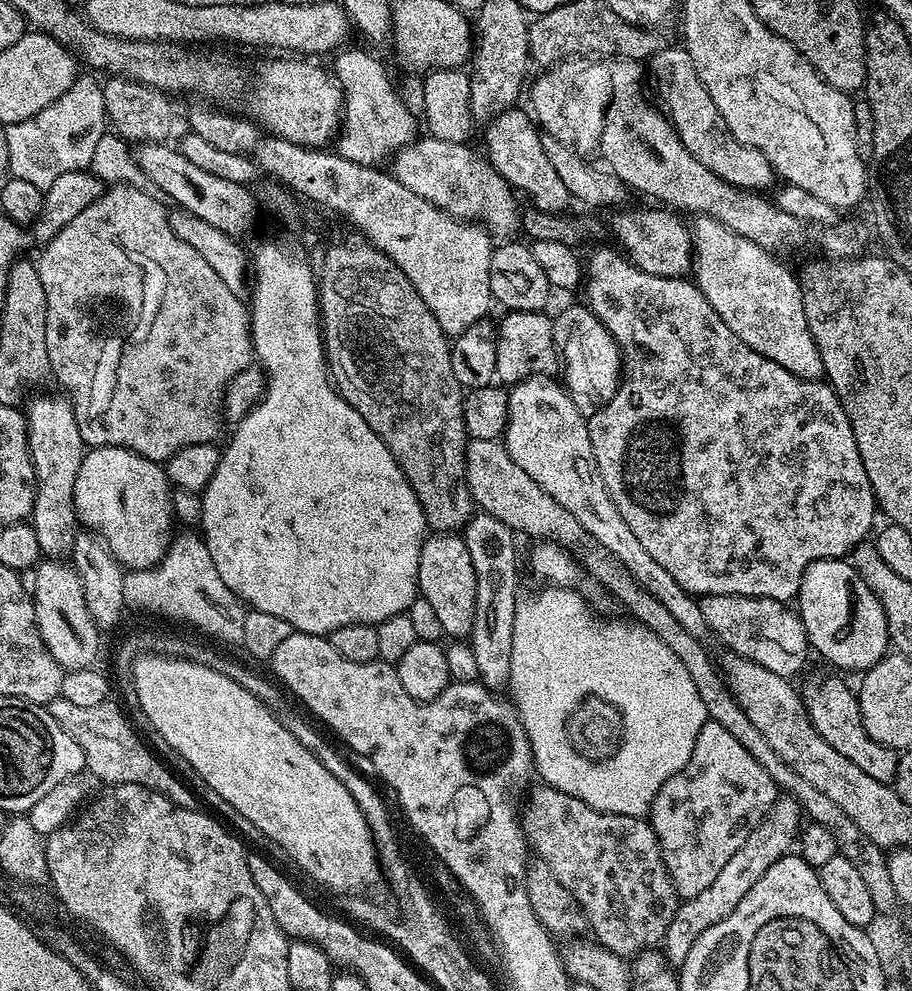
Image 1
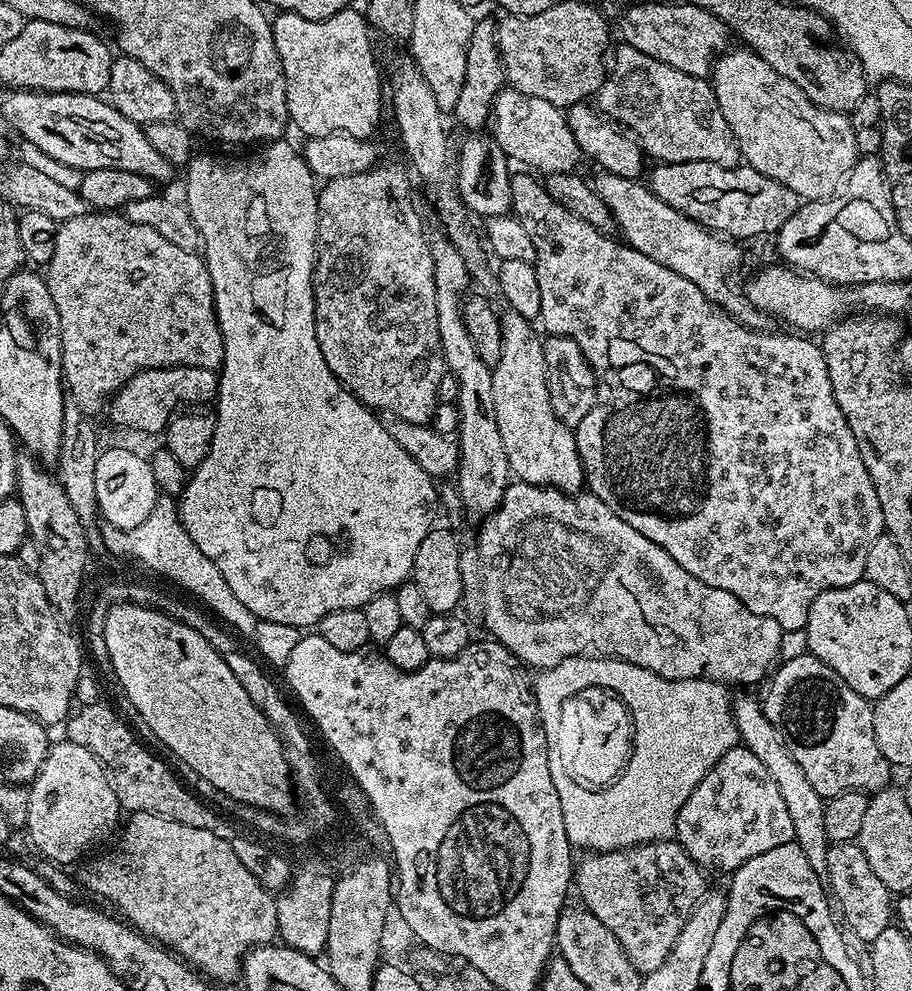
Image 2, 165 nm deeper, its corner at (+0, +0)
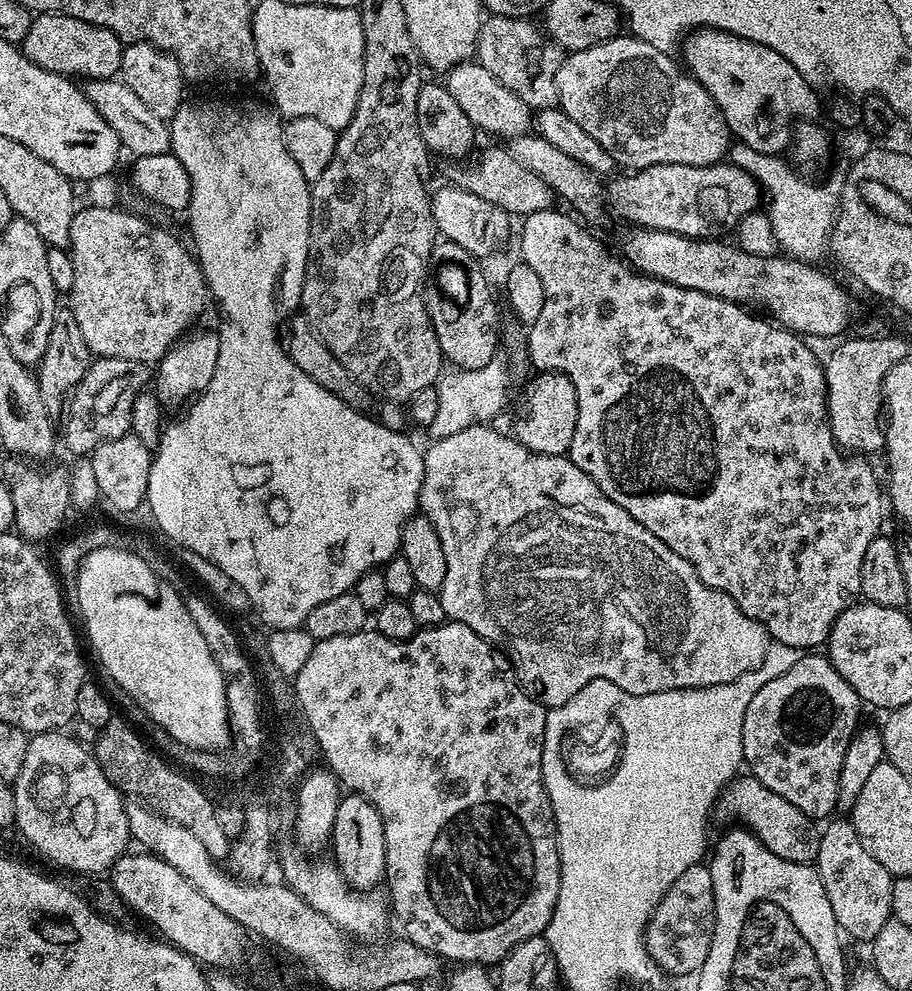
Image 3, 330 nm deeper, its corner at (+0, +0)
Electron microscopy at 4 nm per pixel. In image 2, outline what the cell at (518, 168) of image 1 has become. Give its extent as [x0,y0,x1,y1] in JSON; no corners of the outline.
[511,170,885,633]

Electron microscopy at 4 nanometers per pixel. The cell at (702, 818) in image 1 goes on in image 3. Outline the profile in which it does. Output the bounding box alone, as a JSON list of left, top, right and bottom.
[714,774,821,865]

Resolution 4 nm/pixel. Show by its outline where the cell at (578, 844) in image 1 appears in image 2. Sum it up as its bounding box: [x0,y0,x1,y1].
[574,839,705,974]

